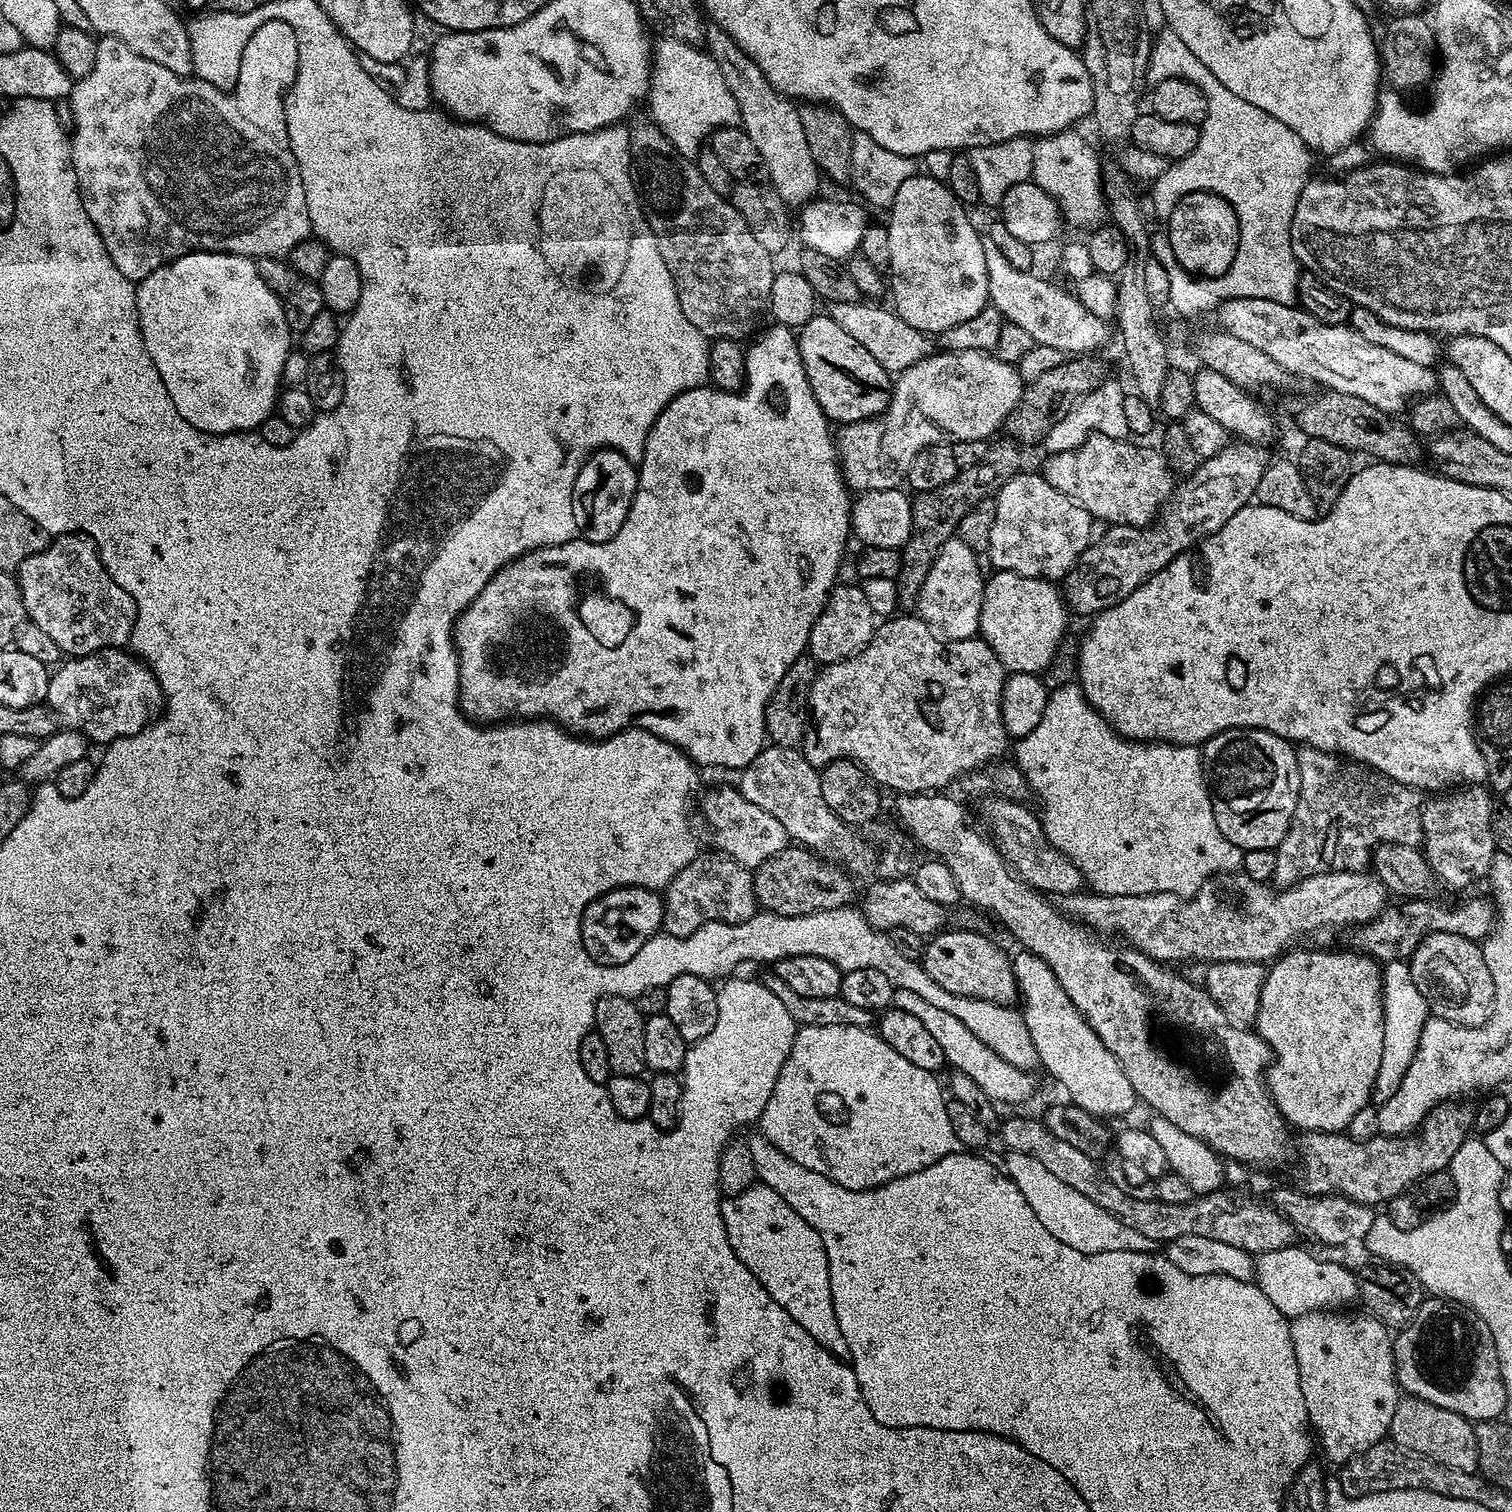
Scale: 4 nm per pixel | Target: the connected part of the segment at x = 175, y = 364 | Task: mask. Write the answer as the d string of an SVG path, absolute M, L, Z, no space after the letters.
M225 252L178 256L136 284L136 309L144 345L158 366L162 386L190 426L211 436L256 432L277 411L280 379L292 352L294 333L278 294L266 286L253 257Z

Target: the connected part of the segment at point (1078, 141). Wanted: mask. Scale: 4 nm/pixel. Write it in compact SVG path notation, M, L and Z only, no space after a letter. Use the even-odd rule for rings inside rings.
M1076 130L1056 132L1053 136L1042 136L1035 141L1033 172L1031 179L1046 194L1056 199L1060 206L1060 215L1078 227L1087 224L1096 226L1105 219L1106 201L1104 199L1104 185L1102 183L1102 167L1096 152L1076 133Z

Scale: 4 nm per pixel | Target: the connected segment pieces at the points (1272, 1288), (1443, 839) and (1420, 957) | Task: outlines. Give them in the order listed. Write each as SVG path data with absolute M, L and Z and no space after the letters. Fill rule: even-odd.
M1285 1246L1278 1250L1259 1253L1254 1260L1254 1283L1256 1287L1270 1298L1273 1306L1278 1306L1278 1310L1283 1316L1295 1318L1297 1316L1309 1315L1313 1310L1336 1310L1339 1304L1348 1304L1358 1296L1358 1276L1355 1271L1351 1272L1344 1264L1339 1264L1336 1260L1319 1260L1312 1252L1307 1252L1301 1246Z
M1464 786L1436 794L1423 805L1420 817L1424 838L1422 851L1435 879L1452 888L1464 888L1492 871L1492 861L1498 853L1492 833L1494 801L1488 797L1487 787Z
M1430 934L1430 938L1416 947L1410 958L1414 986L1418 986L1418 994L1426 998L1433 1017L1467 1028L1482 1026L1490 1018L1497 977L1492 976L1493 965L1485 949L1483 952L1480 948L1483 947L1477 941L1458 934Z

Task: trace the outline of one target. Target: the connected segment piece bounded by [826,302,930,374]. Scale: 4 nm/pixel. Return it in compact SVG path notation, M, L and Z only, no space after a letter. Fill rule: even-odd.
M838 302L828 304L826 312L834 318L834 322L838 322L838 326L842 326L842 330L846 330L846 334L850 334L850 338L862 342L862 346L875 358L878 366L882 366L890 374L899 374L927 358L930 354L929 337L904 322L891 307L879 308L880 306L876 302Z

